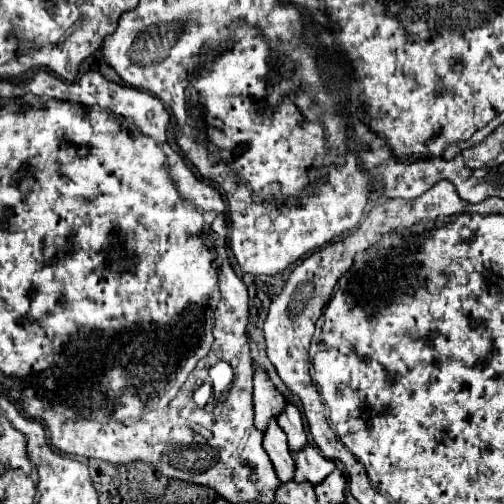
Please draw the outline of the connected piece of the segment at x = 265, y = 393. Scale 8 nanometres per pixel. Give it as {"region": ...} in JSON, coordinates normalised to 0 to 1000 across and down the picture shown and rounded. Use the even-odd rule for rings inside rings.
{"region":[[[524,736],[504,740],[504,843],[512,855],[528,855],[532,839],[548,831],[567,808],[567,792],[548,776],[540,756]]]}

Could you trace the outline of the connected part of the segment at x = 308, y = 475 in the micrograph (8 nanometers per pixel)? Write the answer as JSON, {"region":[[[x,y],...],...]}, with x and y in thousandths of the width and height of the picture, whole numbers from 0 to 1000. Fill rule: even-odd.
{"region":[[[607,883],[599,895],[583,899],[583,915],[587,915],[587,946],[583,946],[587,958],[611,954],[619,962],[631,962],[667,931],[667,923],[655,911],[639,907],[619,883]]]}

